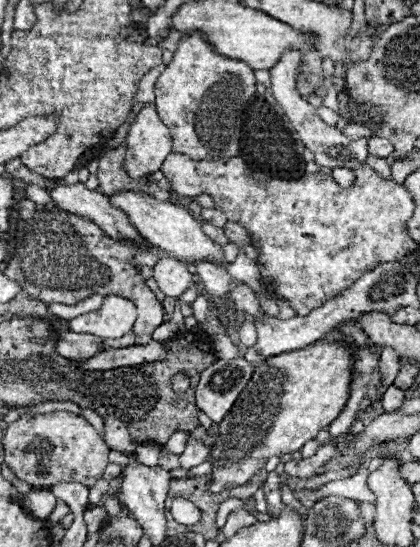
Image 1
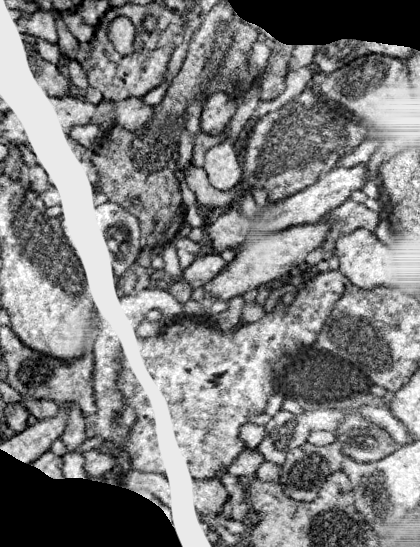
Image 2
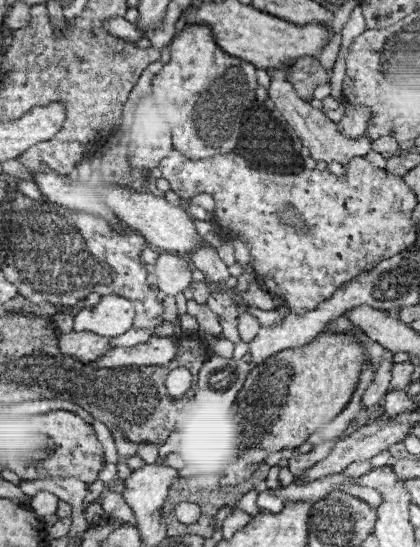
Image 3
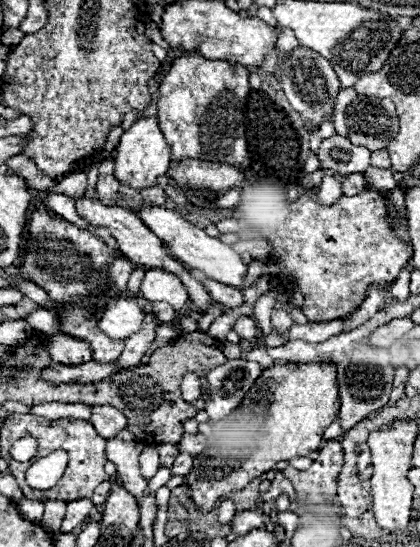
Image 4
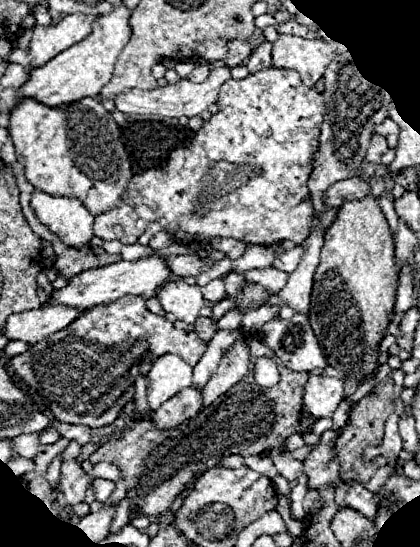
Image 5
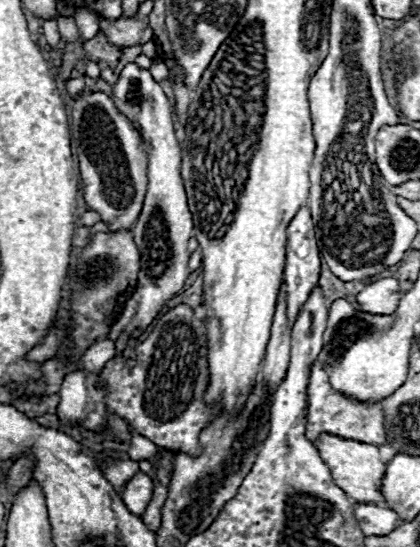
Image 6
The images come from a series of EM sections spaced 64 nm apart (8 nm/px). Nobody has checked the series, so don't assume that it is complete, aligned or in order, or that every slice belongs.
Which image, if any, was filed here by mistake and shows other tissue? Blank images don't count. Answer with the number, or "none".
6

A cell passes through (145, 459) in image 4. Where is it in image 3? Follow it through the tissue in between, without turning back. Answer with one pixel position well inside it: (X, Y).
(148, 453)

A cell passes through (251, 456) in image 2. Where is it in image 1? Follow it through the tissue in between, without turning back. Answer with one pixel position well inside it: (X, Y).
(379, 165)

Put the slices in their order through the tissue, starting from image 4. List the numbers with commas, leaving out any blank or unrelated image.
4, 2, 1, 3, 5

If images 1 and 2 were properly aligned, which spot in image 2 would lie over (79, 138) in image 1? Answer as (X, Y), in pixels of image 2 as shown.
(408, 205)

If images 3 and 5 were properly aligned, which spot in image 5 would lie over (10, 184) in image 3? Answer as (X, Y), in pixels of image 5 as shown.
(7, 357)

